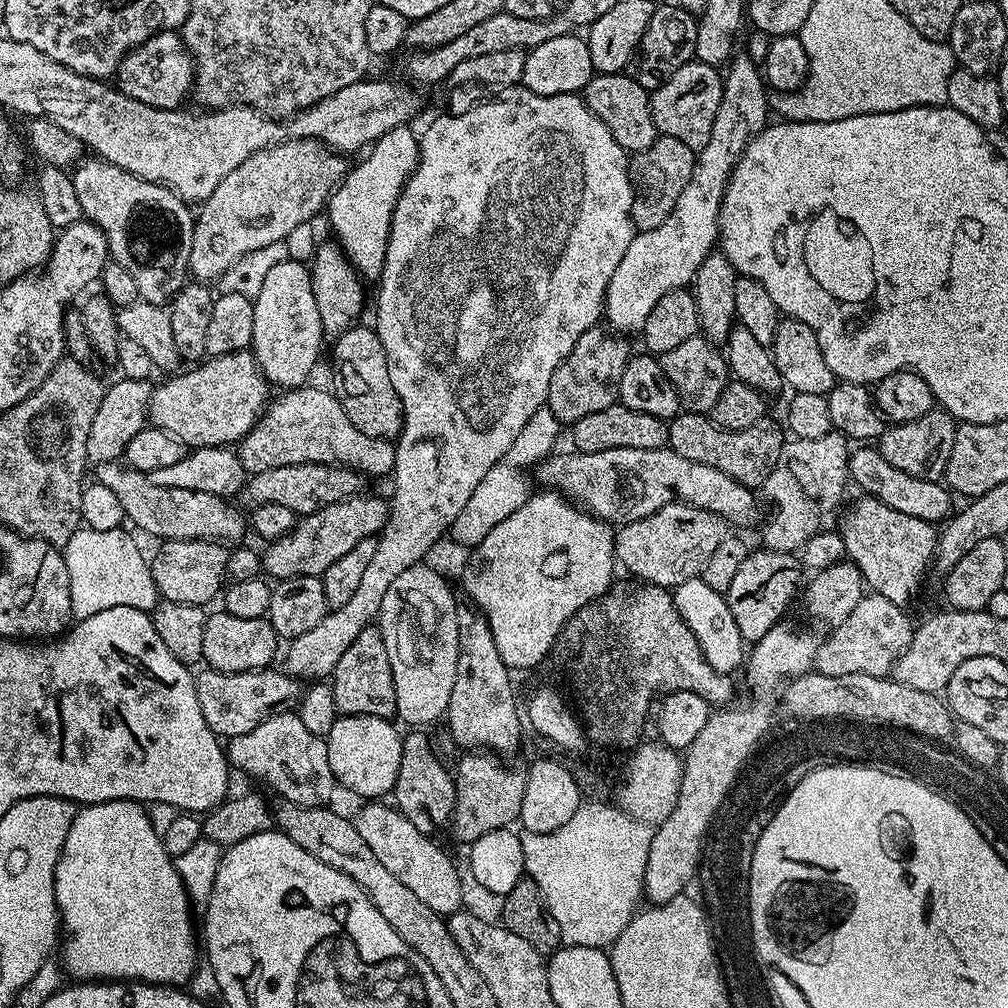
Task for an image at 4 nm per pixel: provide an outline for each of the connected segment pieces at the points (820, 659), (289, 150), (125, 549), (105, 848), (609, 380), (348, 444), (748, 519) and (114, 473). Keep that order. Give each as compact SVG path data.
M865 594L854 606L854 614L846 618L838 627L827 633L828 637L820 640L820 646L816 651L815 671L827 676L838 674L870 674L871 676L888 676L896 667L896 659L910 646L914 624L908 621L908 616L901 605L890 602L890 598L882 598L875 594Z
M285 138L268 148L258 150L242 162L242 166L230 170L218 186L199 205L194 219L194 238L190 246L189 273L200 282L219 281L220 275L230 268L238 258L262 246L274 246L274 242L284 241L294 230L294 226L315 221L315 216L325 211L328 198L344 180L350 167L349 161L341 153L331 149L327 144L307 138Z
M82 526L62 545L66 570L70 574L70 606L77 621L90 618L114 606L130 606L151 613L158 603L149 557L140 553L136 540L123 527L94 530Z
M111 800L85 804L77 811L54 870L54 894L62 925L62 967L73 981L184 986L196 973L198 928L192 925L194 905L143 803Z
M597 326L586 330L586 334L582 334L582 338L574 342L574 350L566 354L566 358L554 370L554 378L550 378L546 401L546 407L561 425L576 424L578 418L586 418L586 414L598 414L598 410L606 410L606 406L619 401L622 373L626 371L630 355L630 349L624 340L627 339L623 335L607 327Z
M305 386L293 388L279 393L280 397L273 399L261 412L256 425L243 438L238 445L240 461L249 474L262 470L274 470L274 466L294 466L295 464L338 464L341 468L355 468L357 472L368 476L387 477L394 466L396 446L391 440L370 438L370 434L362 434L350 418L346 418L346 410L335 395L332 396L324 388Z
M607 448L597 452L557 451L541 460L534 469L539 487L560 493L566 500L581 507L606 524L619 526L638 522L667 504L689 504L720 516L729 525L744 528L759 521L757 493L742 482L722 474L706 462L682 458L673 448Z
M119 463L102 464L95 469L95 479L102 485L114 490L118 497L118 502L122 502L122 510L129 521L133 520L144 532L149 532L152 536L160 536L161 541L166 540L215 540L232 546L244 536L246 532L246 516L236 508L231 508L229 501L222 496L206 494L202 490L178 490L174 486L154 486L150 482L148 473L139 472Z

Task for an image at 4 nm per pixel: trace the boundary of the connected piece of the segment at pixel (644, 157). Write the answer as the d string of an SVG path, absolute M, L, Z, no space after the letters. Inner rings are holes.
M657 135L656 140L641 152L631 157L628 166L628 177L632 180L632 226L633 229L645 232L654 230L670 218L674 210L674 202L678 202L678 194L686 190L686 182L690 182L690 174L694 170L696 152L686 142L678 142L678 138Z

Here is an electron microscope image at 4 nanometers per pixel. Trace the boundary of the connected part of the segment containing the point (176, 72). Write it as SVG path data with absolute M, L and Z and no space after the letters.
M179 31L159 32L132 48L116 67L115 87L122 94L155 108L179 109L194 88L194 65Z

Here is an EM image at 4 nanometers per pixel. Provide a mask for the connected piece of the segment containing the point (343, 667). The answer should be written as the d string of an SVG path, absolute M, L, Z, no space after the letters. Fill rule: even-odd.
M379 627L364 628L354 642L350 642L346 654L342 654L338 666L331 672L330 683L337 713L345 716L377 716L383 720L397 715L394 675Z

